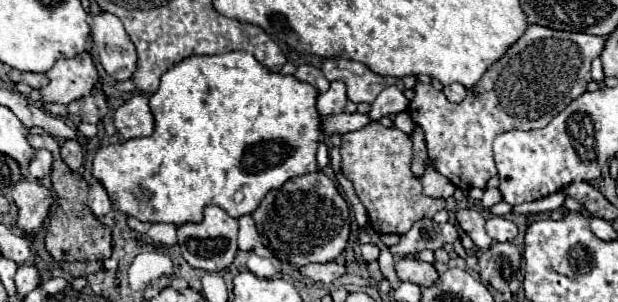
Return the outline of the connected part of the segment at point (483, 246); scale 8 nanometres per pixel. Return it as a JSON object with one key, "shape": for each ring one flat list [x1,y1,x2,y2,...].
{"shape":[[459,209,457,211,457,223,459,227,473,239,473,243,479,247,479,251,487,251,491,247,491,239,485,233,485,219,475,209]]}

